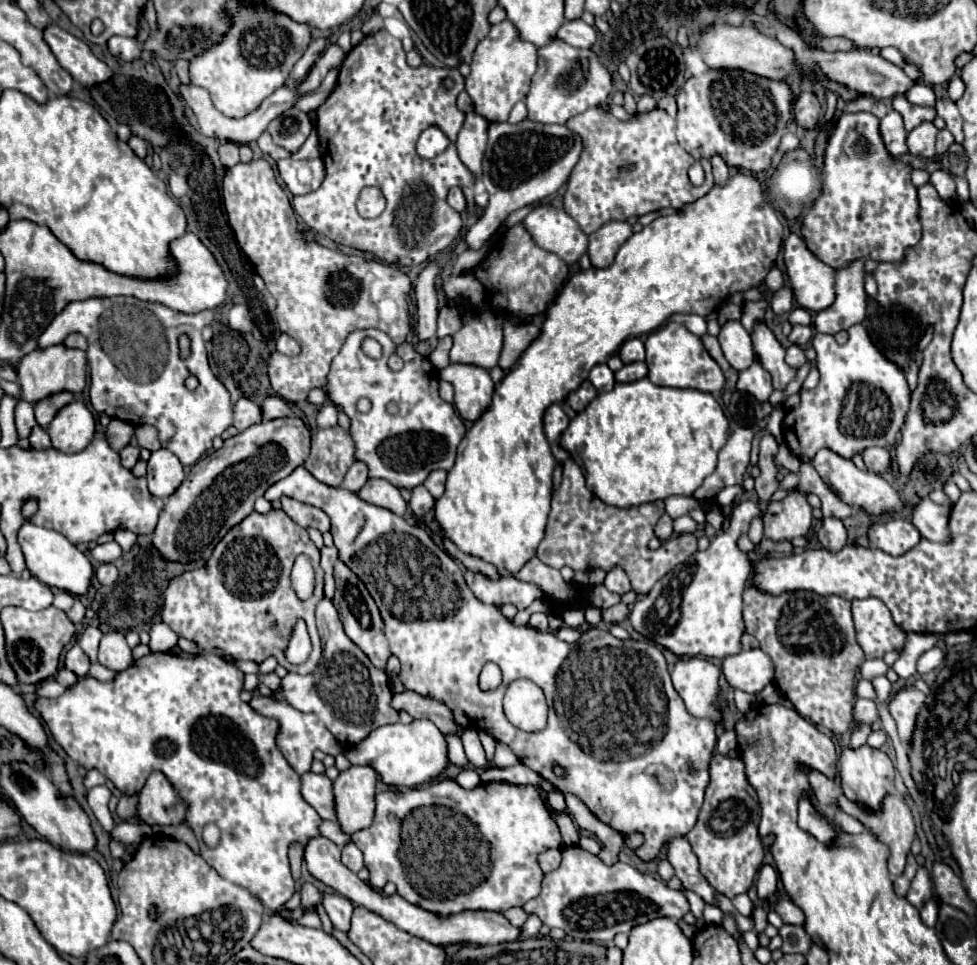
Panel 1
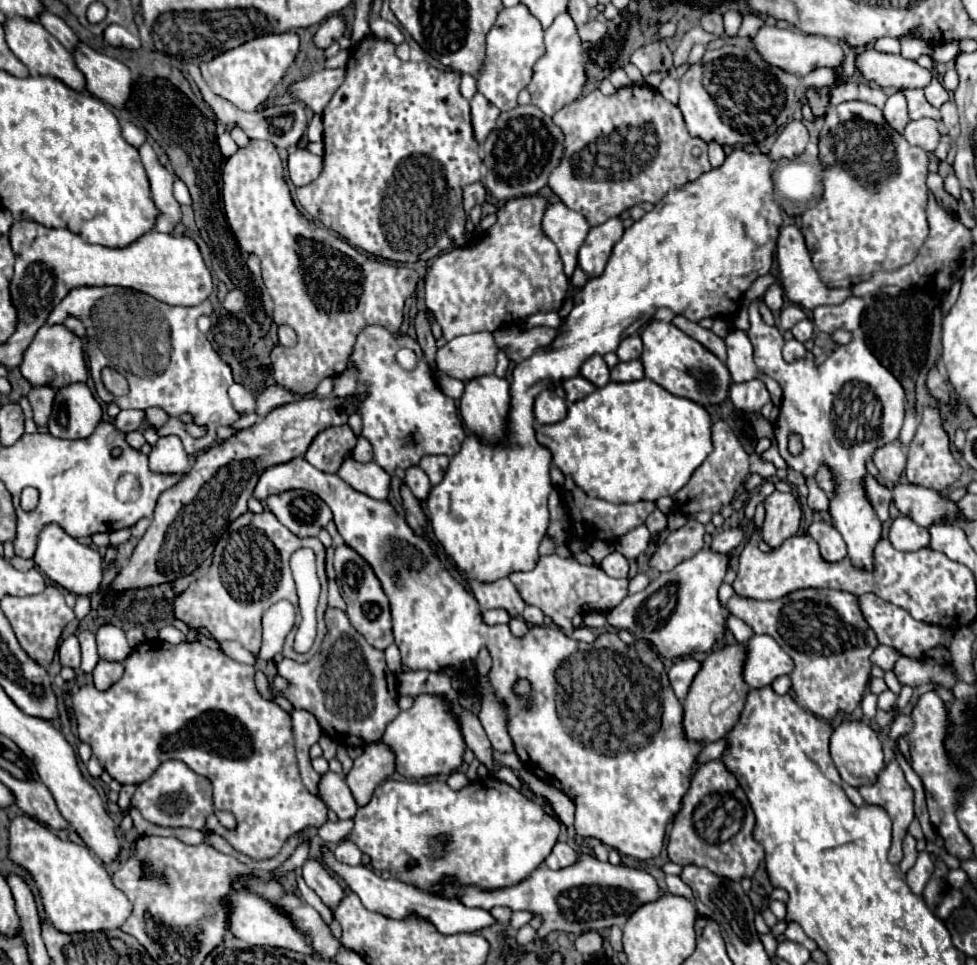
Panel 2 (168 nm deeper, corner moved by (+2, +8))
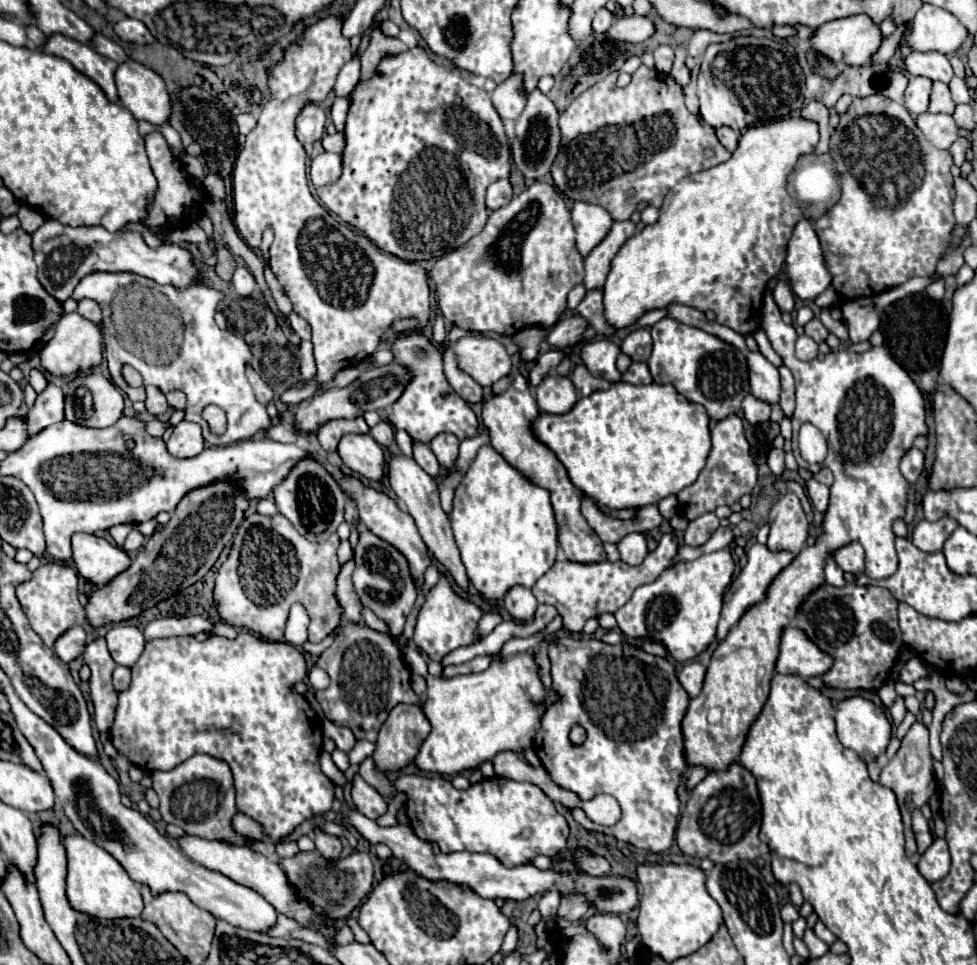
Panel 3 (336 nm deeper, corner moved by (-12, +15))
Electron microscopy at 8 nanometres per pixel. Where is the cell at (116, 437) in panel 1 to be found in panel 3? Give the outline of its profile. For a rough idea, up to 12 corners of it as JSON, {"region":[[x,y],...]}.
{"region":[[156,386],[146,388],[146,408],[154,416],[168,410],[166,396]]}

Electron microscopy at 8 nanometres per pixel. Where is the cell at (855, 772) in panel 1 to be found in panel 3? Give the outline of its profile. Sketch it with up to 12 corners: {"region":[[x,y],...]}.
{"region":[[862,696],[838,702],[838,740],[866,762],[890,742],[882,708]]}

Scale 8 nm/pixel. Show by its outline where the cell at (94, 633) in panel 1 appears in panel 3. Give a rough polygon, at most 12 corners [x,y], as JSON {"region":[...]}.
{"region":[[104,638],[90,642],[82,656],[92,670],[90,688],[96,726],[112,726],[118,692]]}

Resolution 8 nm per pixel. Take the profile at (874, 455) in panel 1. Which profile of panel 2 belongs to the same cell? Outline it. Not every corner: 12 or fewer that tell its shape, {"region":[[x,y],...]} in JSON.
{"region":[[898,443],[874,451],[872,461],[888,483],[896,483],[906,465]]}

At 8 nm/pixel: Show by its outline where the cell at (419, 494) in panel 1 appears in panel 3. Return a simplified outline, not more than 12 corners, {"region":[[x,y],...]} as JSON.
{"region":[[412,442],[412,456],[430,476],[440,464],[428,444]]}

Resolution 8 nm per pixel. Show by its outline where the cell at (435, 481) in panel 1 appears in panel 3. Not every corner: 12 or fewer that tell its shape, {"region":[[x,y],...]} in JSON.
{"region":[[452,434],[430,440],[430,448],[442,466],[454,466],[460,440]]}

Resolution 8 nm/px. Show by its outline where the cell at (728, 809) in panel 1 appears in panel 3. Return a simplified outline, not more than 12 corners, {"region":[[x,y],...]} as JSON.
{"region":[[740,764],[692,792],[676,844],[716,864],[768,856]]}

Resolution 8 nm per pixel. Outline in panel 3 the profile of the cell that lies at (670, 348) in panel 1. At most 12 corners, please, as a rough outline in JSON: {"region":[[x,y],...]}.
{"region":[[662,318],[648,360],[712,420],[740,414],[746,354]]}

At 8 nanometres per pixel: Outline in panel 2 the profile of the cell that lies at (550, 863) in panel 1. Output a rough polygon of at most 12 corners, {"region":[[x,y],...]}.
{"region":[[556,843],[548,855],[550,869],[562,869],[578,859],[570,845]]}

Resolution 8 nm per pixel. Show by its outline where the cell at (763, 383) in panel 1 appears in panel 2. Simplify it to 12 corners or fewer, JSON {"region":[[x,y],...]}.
{"region":[[762,379],[732,383],[740,411],[760,411],[770,401]]}

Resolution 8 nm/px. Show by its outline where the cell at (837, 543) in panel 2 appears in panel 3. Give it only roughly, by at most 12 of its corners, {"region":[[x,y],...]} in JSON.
{"region":[[852,542],[834,554],[854,576],[864,572],[864,548]]}

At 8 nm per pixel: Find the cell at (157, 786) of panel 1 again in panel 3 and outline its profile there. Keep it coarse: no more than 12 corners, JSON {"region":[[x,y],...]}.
{"region":[[194,754],[152,772],[168,824],[276,860],[274,844],[232,828],[230,766]]}

